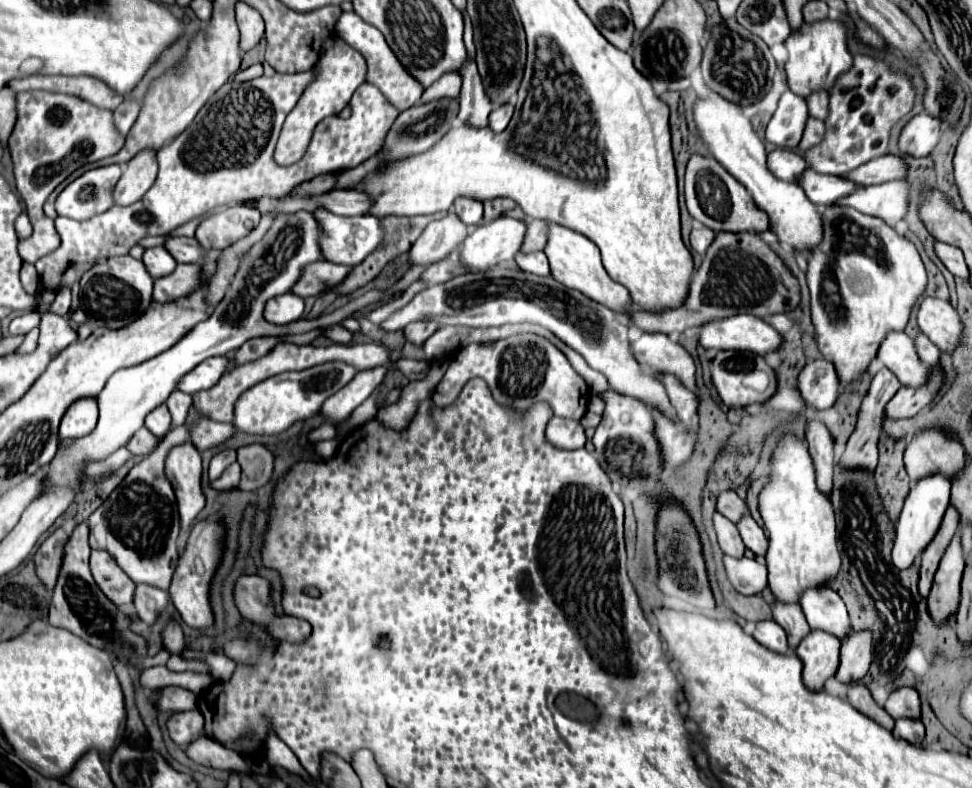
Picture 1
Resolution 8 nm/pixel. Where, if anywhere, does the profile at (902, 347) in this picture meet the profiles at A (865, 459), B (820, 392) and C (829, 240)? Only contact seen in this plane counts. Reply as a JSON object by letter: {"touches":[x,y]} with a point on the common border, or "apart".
{"A":{"touches":[894,374]},"B":"apart","C":{"touches":[883,339]}}

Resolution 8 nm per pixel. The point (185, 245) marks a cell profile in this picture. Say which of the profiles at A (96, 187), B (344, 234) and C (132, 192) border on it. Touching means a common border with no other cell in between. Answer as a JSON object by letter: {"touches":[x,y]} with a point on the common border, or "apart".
{"A":"apart","B":"apart","C":"apart"}

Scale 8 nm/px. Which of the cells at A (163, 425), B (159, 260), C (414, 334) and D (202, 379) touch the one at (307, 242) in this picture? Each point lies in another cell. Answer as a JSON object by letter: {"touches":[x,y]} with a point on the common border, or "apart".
{"A":{"touches":[151,411]},"B":"apart","C":"apart","D":{"touches":[197,365]}}

